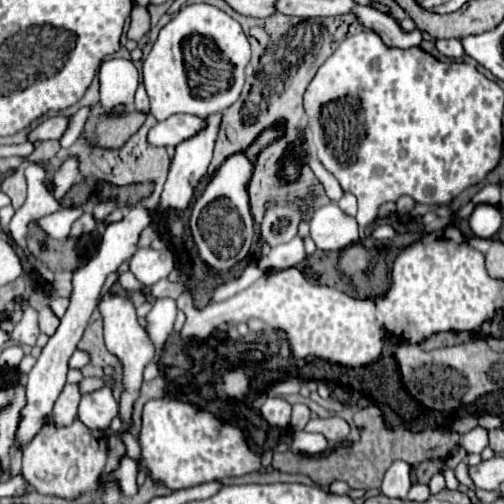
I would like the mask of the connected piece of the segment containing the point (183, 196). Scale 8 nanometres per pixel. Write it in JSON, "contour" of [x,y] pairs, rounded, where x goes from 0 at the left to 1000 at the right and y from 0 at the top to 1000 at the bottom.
{"contour":[[[438,224],[411,228],[407,240],[411,240],[411,248],[407,248],[395,264],[387,264],[387,272],[375,272],[371,280],[359,280],[359,284],[347,292],[347,308],[343,308],[343,315],[339,315],[335,347],[331,347],[331,359],[327,359],[327,379],[323,379],[323,387],[319,387],[319,407],[312,411],[312,423],[327,423],[331,415],[363,419],[363,415],[371,411],[371,403],[379,399],[379,391],[383,391],[387,367],[391,367],[395,355],[407,347],[411,327],[415,327],[419,308],[423,308],[423,288],[427,288],[427,276],[431,276],[431,264],[435,264]]]}

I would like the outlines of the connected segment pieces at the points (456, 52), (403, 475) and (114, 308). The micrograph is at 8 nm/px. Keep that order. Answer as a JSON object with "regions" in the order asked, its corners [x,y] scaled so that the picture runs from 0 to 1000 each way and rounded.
{"regions":[[[[875,77],[875,81],[863,81],[863,93],[875,109],[895,113],[895,117],[911,117],[911,113],[923,109],[919,89],[915,89],[911,77]]],[[[784,915],[760,950],[756,978],[776,990],[808,990],[815,966],[815,923],[808,915]]],[[[212,585],[200,601],[196,601],[204,637],[208,637],[208,685],[216,692],[216,700],[224,700],[244,728],[244,776],[240,776],[240,792],[236,792],[236,831],[244,839],[240,855],[256,855],[260,851],[260,823],[264,823],[264,800],[276,788],[276,772],[284,760],[284,732],[304,716],[308,704],[308,688],[300,685],[288,653],[276,645],[272,625],[268,625],[268,609],[256,593],[236,589],[236,585]]]]}

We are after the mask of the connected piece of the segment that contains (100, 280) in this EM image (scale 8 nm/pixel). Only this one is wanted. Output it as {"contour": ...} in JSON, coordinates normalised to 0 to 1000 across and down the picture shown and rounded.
{"contour":[[[280,407],[260,411],[260,415],[252,419],[252,427],[248,427],[236,442],[212,446],[192,506],[181,510],[169,526],[161,526],[161,530],[149,538],[149,546],[145,546],[141,605],[137,605],[133,621],[125,625],[113,661],[109,661],[109,665],[97,673],[97,681],[85,688],[81,708],[73,712],[69,728],[65,728],[62,740],[54,744],[54,764],[50,764],[54,800],[50,800],[46,819],[42,819],[38,851],[30,855],[30,891],[46,891],[46,887],[77,859],[77,851],[97,835],[105,800],[109,800],[109,792],[117,788],[121,772],[129,768],[129,744],[133,744],[133,732],[137,732],[137,724],[133,724],[133,720],[137,720],[137,708],[141,708],[145,696],[153,692],[153,681],[161,677],[165,657],[169,657],[169,649],[173,649],[173,637],[177,637],[185,613],[192,609],[192,589],[196,589],[196,581],[204,577],[204,565],[208,565],[212,546],[224,542],[224,538],[232,538],[236,526],[240,526],[244,518],[260,514],[260,506],[272,498],[276,462],[280,462],[288,450],[304,446],[304,438],[308,438],[308,431],[304,431],[292,415],[284,415]]]}

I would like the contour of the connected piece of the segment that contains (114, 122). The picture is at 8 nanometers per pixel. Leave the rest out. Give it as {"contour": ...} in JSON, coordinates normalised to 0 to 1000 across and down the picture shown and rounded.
{"contour":[[[200,208],[181,212],[177,236],[165,252],[165,272],[173,284],[200,296],[236,296],[256,280],[256,272],[284,248],[288,224],[256,220],[236,232],[212,228]]]}

